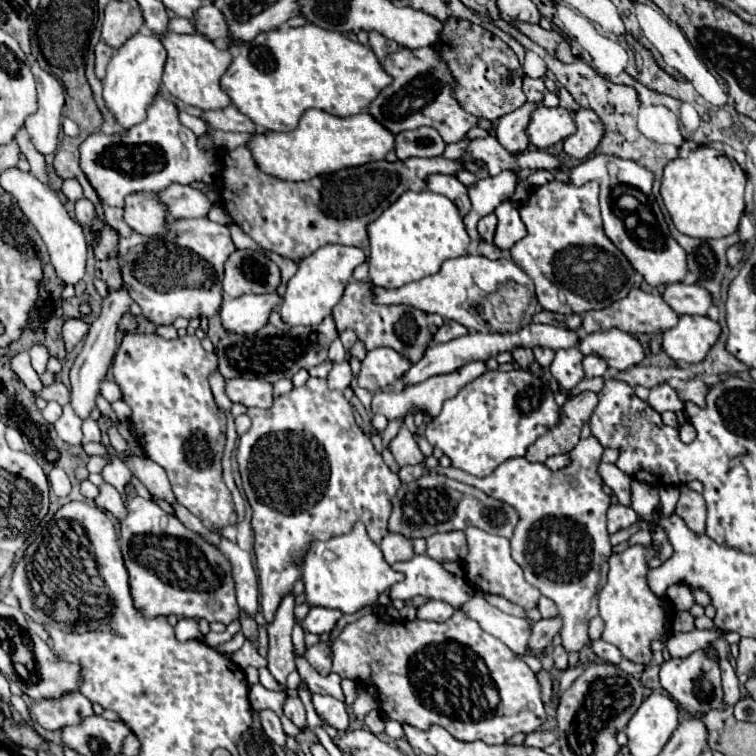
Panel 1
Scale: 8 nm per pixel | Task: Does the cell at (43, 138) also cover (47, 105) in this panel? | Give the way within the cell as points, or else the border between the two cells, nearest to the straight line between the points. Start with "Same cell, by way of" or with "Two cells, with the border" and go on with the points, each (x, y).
Same cell, by way of (41, 120)

